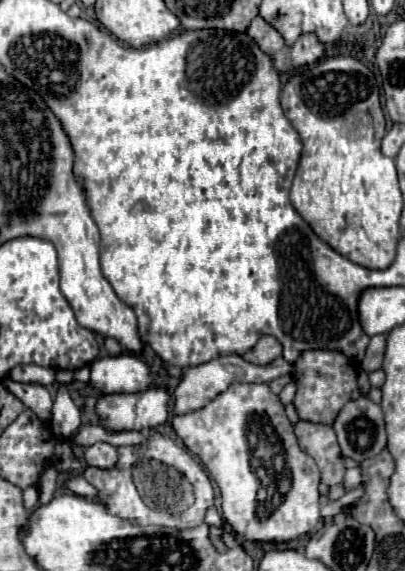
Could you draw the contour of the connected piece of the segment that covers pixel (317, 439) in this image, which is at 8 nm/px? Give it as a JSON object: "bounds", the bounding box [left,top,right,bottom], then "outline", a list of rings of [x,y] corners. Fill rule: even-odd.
{"bounds":[294,420,345,486],"outline":[[[299,420],[295,424],[294,432],[301,450],[317,462],[321,482],[327,486],[341,484],[345,476],[345,458],[341,454],[335,434],[331,434],[331,426]]]}

